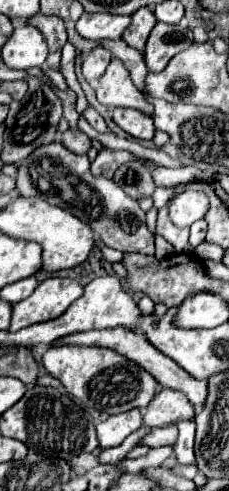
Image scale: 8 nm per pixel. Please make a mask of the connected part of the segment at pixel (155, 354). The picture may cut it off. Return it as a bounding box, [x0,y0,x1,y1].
[55,327,207,409]

